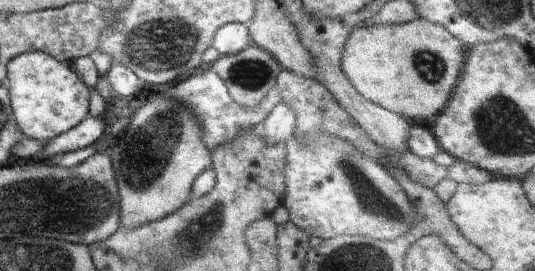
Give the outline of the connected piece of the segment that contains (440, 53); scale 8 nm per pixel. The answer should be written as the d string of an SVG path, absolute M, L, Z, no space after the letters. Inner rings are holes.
M427 19L415 20L399 26L379 24L379 22L365 25L362 22L353 27L351 34L345 40L340 63L345 76L351 80L355 90L365 100L371 100L411 120L425 120L425 118L429 120L445 108L449 94L459 78L461 64L463 64L463 50L465 50L465 46L461 44L462 42L444 26L431 24Z

